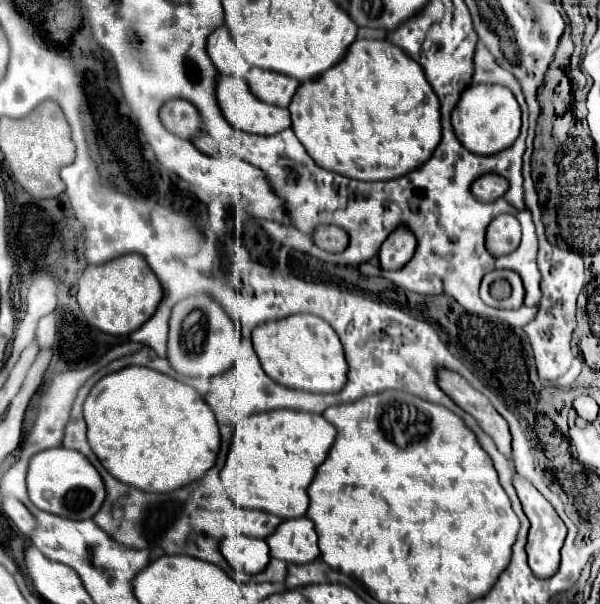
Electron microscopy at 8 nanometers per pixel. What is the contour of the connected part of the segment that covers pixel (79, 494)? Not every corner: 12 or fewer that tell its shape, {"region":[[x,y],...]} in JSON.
{"region":[[63,446],[31,458],[39,510],[93,518],[105,500],[97,468]]}

